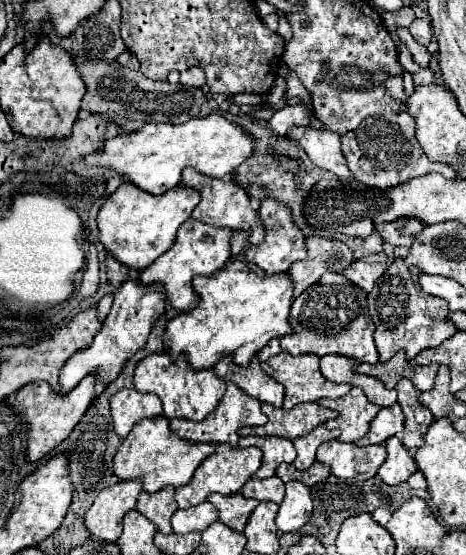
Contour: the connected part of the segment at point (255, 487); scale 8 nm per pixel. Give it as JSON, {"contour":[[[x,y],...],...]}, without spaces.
{"contour":[[[274,475],[270,479],[250,479],[244,483],[240,489],[244,497],[252,497],[258,501],[272,501],[272,503],[282,503],[284,499],[284,483]]]}

